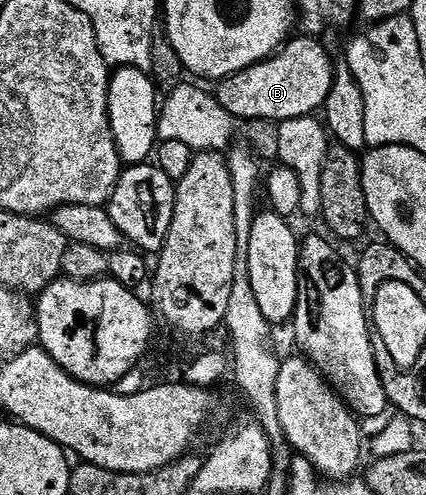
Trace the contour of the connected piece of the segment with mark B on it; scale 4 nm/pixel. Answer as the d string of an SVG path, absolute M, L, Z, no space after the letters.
M296 38L280 47L272 57L254 64L250 68L231 74L223 79L220 86L214 90L217 103L222 106L235 120L245 118L248 122L273 122L279 124L286 120L313 117L317 112L323 111L328 104L331 86L335 80L334 58L328 54L328 47L323 41L315 42L312 38Z

